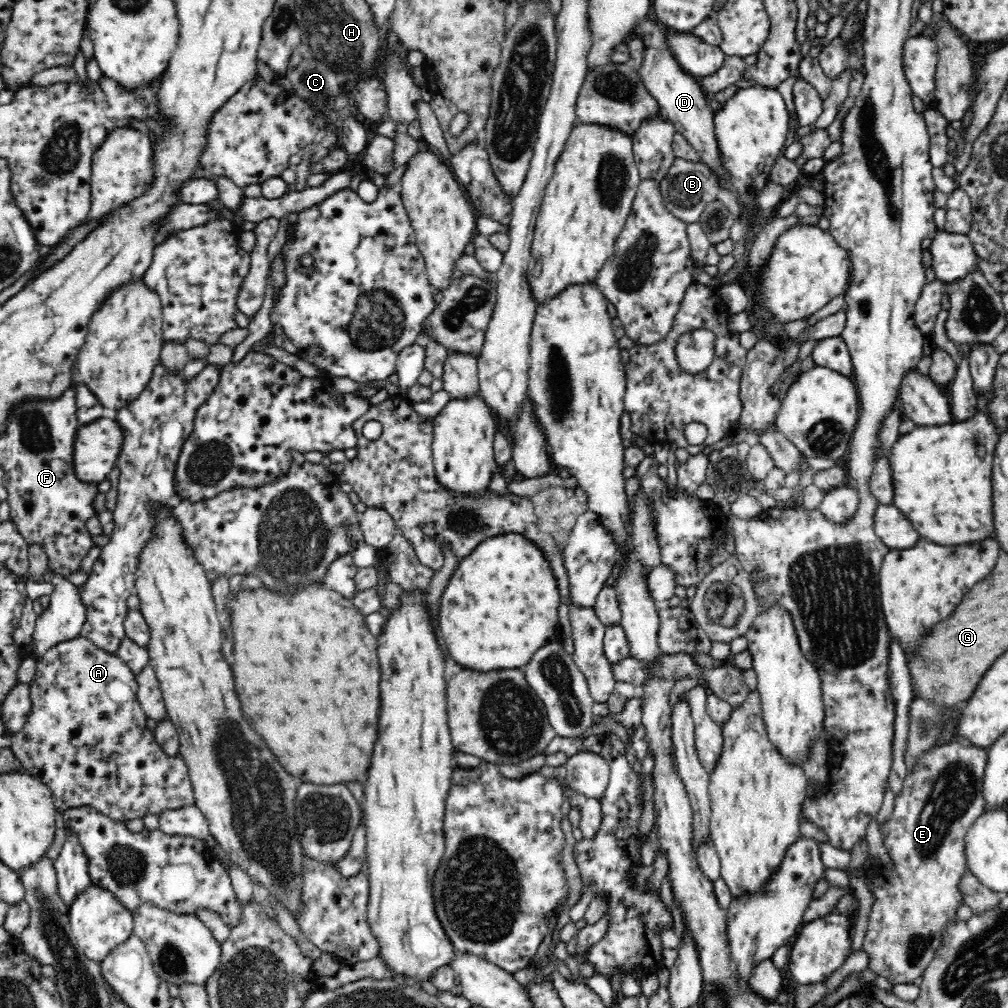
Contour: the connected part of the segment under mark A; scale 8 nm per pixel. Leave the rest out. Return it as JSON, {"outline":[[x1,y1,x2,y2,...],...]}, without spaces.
{"outline":[[81,635,62,642,57,642,43,655,36,657,36,669,38,669,38,672,36,672,34,680,30,682,32,710,24,726,14,734,15,742,10,749,16,757,21,760,26,773,39,778,51,790,57,814,62,814,72,808,91,806,98,812,108,815,114,820,126,822,133,818,142,818,146,816,146,814,156,814,156,816,160,816,160,814,166,813,167,810,176,810,195,804,193,788,185,760,182,758,180,752,175,755,169,755,167,751,163,749,163,746,160,746,160,743,156,741,155,733,152,733,148,729,148,718,138,700,136,674,134,674,134,671,127,665,127,662,124,662,124,659,121,659,117,653,104,650,104,647,96,645,91,638]]}

